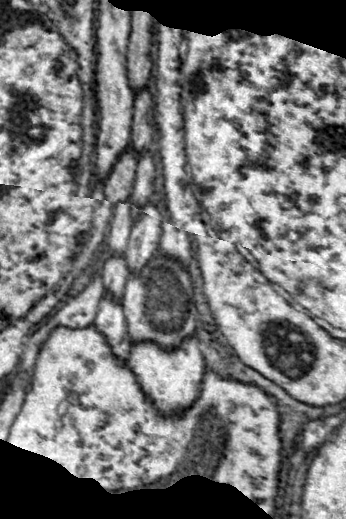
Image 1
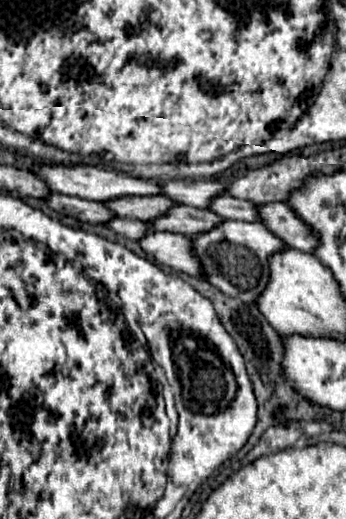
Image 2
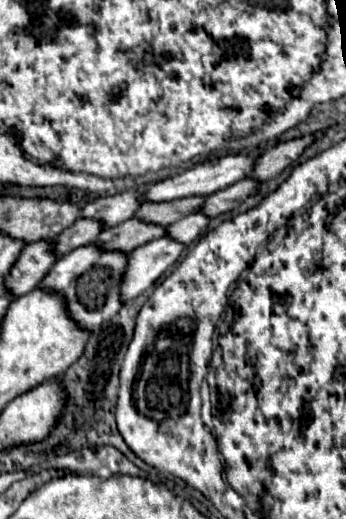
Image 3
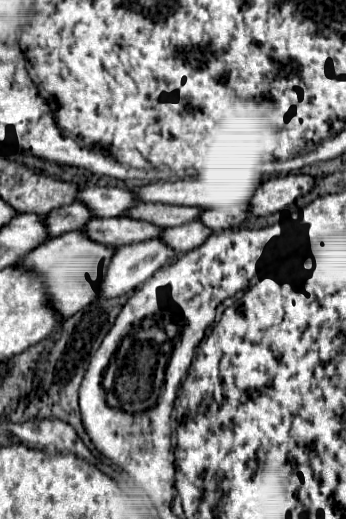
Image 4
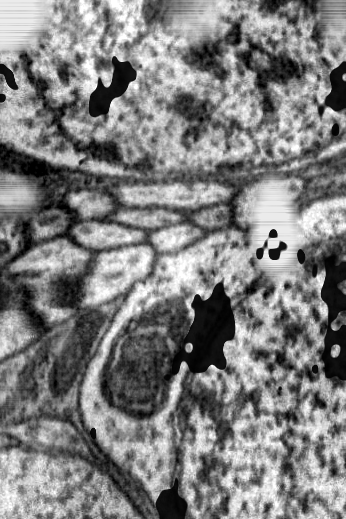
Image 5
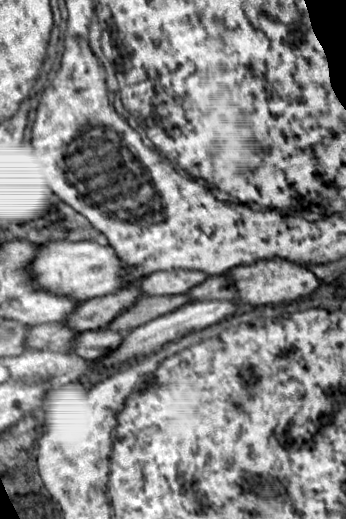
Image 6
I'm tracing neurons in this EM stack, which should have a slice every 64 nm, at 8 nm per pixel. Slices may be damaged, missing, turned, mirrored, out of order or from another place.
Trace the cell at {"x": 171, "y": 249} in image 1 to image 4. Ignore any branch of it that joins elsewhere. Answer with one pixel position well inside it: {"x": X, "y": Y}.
{"x": 131, "y": 266}

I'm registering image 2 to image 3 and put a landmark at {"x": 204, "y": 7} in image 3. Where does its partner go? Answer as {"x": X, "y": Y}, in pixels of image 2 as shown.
{"x": 89, "y": 22}

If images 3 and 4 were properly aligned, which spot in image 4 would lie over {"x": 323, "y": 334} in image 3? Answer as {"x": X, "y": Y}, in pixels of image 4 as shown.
{"x": 301, "y": 368}

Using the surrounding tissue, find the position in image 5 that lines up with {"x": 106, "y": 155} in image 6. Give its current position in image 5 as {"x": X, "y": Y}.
{"x": 150, "y": 381}

